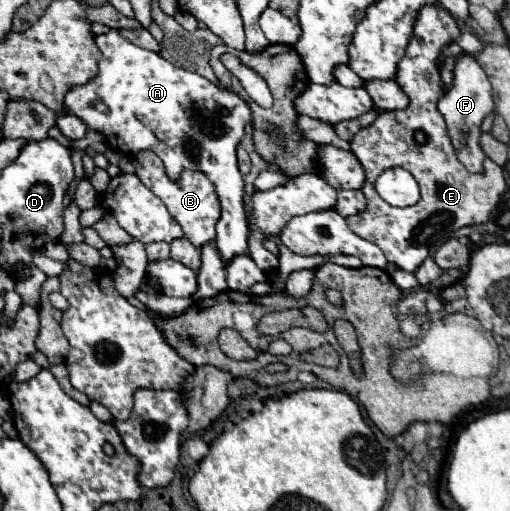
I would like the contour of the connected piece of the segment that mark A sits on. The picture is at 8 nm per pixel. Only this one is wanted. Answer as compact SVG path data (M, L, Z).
M111 29L109 33L95 37L95 41L103 53L99 61L99 73L87 85L73 87L65 95L65 107L73 115L77 115L89 129L99 131L107 139L111 149L119 149L121 153L131 155L143 149L151 149L153 153L157 153L165 163L167 177L173 181L179 181L179 175L185 169L203 171L215 185L215 191L221 201L221 217L217 221L217 249L221 251L225 263L229 263L233 255L245 255L249 225L243 209L245 183L237 167L235 149L245 133L245 125L251 121L249 105L229 89L223 89L193 71L175 67L173 63L165 61L159 53L129 43L117 29Z

